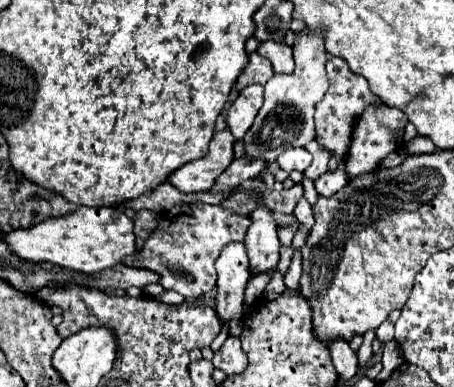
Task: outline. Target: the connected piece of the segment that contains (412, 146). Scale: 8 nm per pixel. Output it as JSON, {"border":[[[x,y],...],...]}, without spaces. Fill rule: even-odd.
{"border":[[[416,135],[414,139],[410,139],[410,141],[406,143],[406,151],[408,151],[408,153],[422,153],[424,149],[436,151],[436,145],[434,145],[428,137],[424,137],[424,135]]]}

